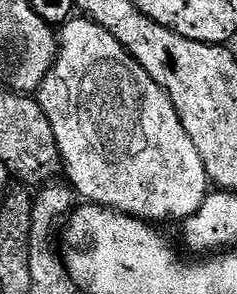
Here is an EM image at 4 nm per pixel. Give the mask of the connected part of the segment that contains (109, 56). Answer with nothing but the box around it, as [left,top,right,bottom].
[38,18,210,222]

